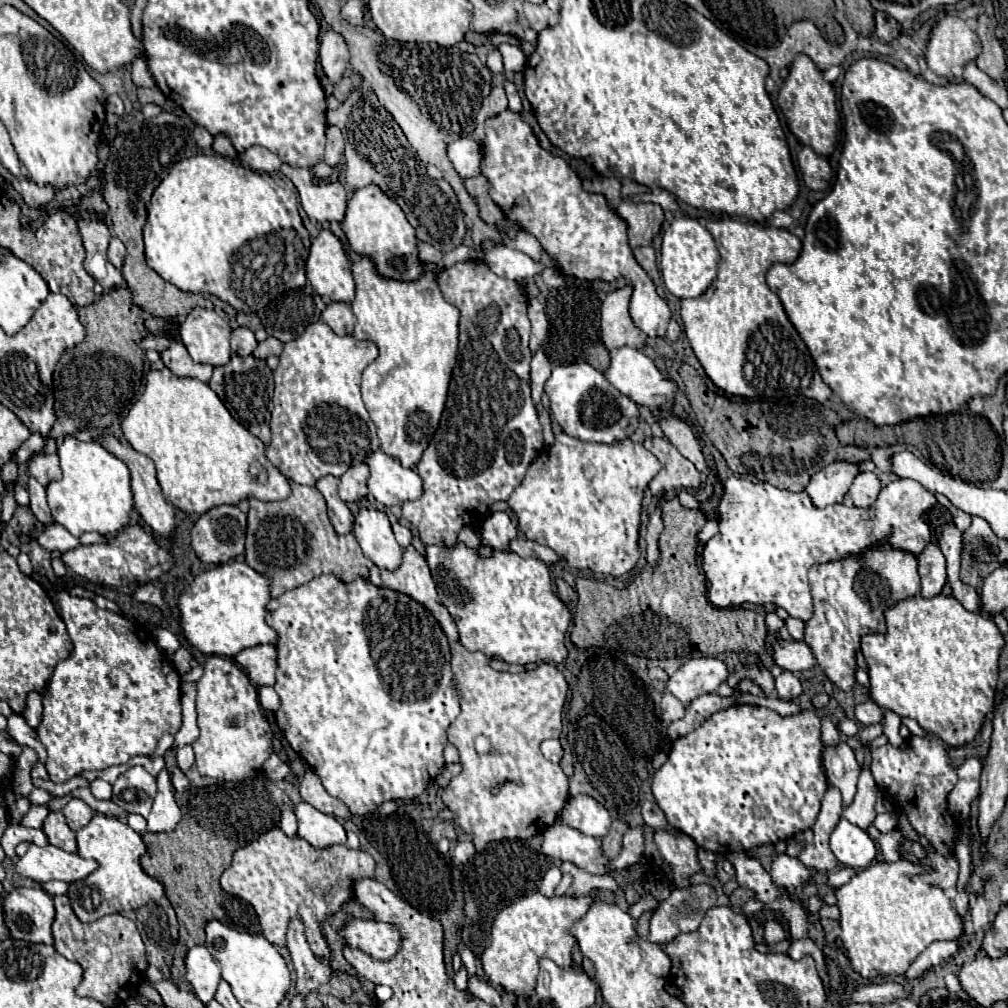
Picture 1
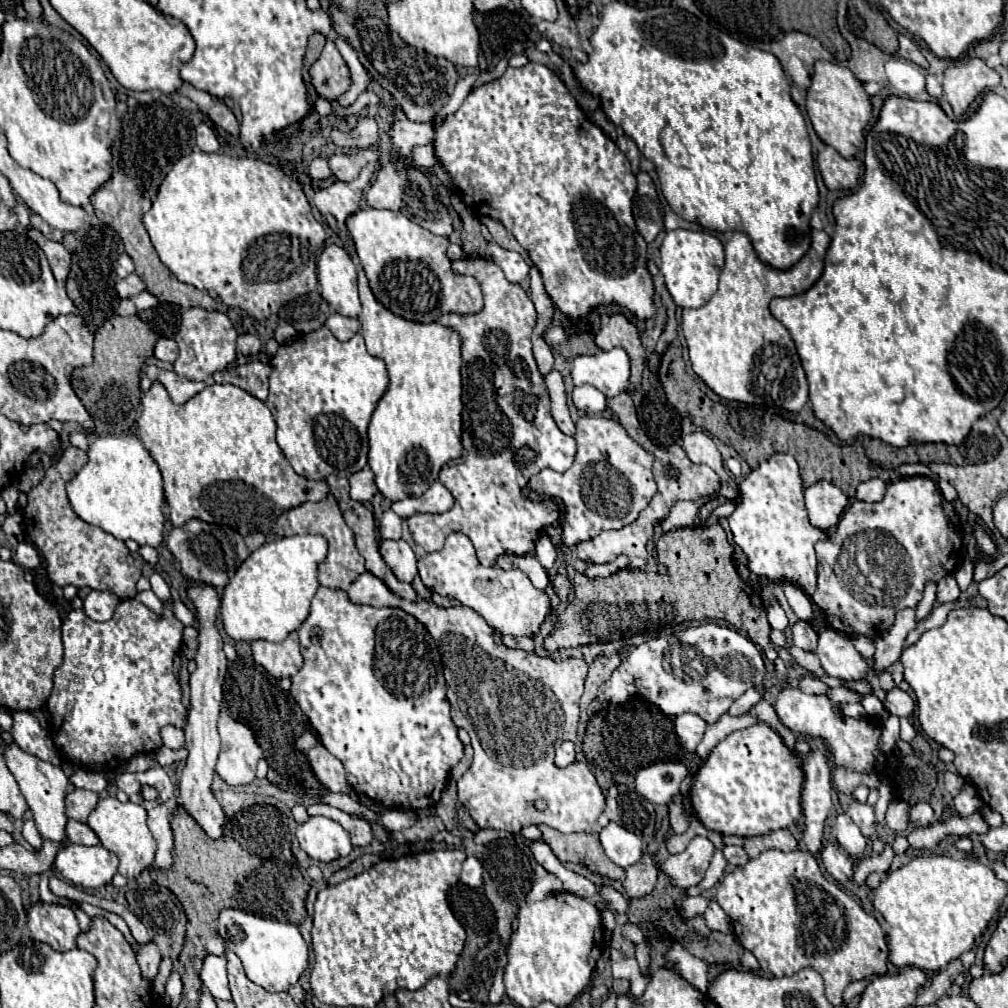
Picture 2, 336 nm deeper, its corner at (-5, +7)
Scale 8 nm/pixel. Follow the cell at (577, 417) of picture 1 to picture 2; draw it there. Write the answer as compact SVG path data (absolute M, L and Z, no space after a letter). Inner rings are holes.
M591 385L575 387L571 393L571 399L579 411L585 411L587 415L601 415L607 409L607 399L601 391L597 391Z

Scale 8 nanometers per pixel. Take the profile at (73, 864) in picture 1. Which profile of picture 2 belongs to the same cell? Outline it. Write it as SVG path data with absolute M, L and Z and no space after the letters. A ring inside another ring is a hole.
M65 843L55 855L55 867L59 873L77 887L97 889L107 885L117 873L117 855L109 853L101 845L85 847Z

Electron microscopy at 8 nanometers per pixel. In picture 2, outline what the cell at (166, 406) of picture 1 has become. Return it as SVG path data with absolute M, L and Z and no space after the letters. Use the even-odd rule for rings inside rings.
M155 381L143 395L141 405L143 411L137 419L137 433L145 449L159 465L165 483L165 499L169 503L169 519L175 527L183 527L189 519L197 517L207 523L235 527L243 535L253 531L267 535L279 513L305 501L321 501L327 497L329 487L323 481L309 481L291 469L275 441L275 419L267 405L235 385L207 385L201 393L179 405L173 403L167 389Z

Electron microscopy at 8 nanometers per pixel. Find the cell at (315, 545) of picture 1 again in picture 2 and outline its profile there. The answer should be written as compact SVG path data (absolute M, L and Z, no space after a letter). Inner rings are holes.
M327 493L327 499L317 501L317 503L303 503L299 507L293 507L285 513L281 513L275 521L275 525L271 527L273 535L279 537L287 537L287 535L323 535L329 543L329 553L325 557L323 563L319 563L319 583L325 587L333 587L333 589L347 589L359 575L365 573L365 561L359 555L357 547L355 547L355 539L353 539L353 531L345 525L339 505L335 501L335 497L331 493Z

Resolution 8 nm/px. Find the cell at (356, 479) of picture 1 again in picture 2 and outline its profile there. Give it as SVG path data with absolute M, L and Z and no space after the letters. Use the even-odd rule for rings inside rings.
M361 469L357 473L353 473L349 477L349 485L351 485L351 499L353 501L371 501L373 495L377 493L377 485L375 485L375 475L371 469Z

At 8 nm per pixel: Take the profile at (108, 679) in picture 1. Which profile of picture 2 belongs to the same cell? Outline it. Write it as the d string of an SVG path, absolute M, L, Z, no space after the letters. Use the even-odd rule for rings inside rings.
M123 599L111 621L105 621L105 623L97 623L93 619L87 617L87 613L83 609L77 609L77 611L71 611L67 615L67 619L63 621L63 645L65 645L65 659L63 659L63 665L55 671L55 677L53 677L53 691L49 695L49 701L47 701L47 711L49 711L49 717L51 717L51 727L49 727L49 733L53 735L53 743L55 747L59 749L59 753L63 755L63 761L79 767L79 769L93 769L93 771L101 771L101 773L107 773L107 771L117 771L119 767L123 767L133 755L137 753L153 753L157 751L159 747L163 747L163 739L159 735L159 731L165 727L165 725L173 725L177 729L185 729L187 725L187 709L183 705L183 695L181 695L181 685L177 681L177 677L173 675L173 655L179 651L181 647L181 637L183 637L183 625L173 617L171 613L171 607L165 605L165 615L163 617L157 617L153 611L149 611L141 601L137 599Z

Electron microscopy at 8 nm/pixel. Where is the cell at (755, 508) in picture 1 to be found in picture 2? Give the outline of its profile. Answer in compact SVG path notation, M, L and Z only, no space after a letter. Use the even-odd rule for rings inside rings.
M777 453L769 461L763 461L757 469L751 469L749 475L743 477L739 483L739 505L727 517L735 545L747 555L747 569L759 577L767 577L769 581L777 583L793 583L801 587L807 595L817 589L817 559L815 559L815 543L829 539L825 529L813 527L807 519L805 503L803 503L803 481L799 475L797 461L791 455Z

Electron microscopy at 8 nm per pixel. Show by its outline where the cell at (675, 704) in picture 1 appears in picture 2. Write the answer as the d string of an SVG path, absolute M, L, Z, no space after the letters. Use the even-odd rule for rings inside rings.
M683 713L683 715L677 715L673 721L675 721L675 731L681 739L681 745L687 751L695 751L695 747L703 739L707 723L697 713Z

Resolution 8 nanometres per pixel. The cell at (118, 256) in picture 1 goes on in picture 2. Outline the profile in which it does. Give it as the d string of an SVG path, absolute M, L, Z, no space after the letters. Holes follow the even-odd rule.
M121 253L119 261L117 261L117 275L119 275L119 277L127 277L131 271L133 271L133 261L131 261L131 257L129 257L127 253Z

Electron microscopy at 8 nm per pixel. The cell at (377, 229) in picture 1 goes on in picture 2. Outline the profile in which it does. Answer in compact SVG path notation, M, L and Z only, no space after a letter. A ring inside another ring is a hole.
M357 209L347 219L357 255L375 297L393 313L411 321L439 321L443 313L475 313L483 307L479 283L473 277L453 275L445 251L447 237L437 237L399 211Z

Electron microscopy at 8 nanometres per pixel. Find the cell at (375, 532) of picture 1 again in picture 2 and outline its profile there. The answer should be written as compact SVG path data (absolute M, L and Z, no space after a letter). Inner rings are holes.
M383 539L379 543L379 551L381 551L385 563L395 573L395 577L399 577L399 581L407 581L407 583L413 581L413 577L417 575L417 559L407 541Z

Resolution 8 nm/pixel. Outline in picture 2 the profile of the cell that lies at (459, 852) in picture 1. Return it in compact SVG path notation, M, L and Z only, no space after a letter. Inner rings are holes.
M469 855L463 863L463 869L461 869L461 881L469 887L481 887L481 883L483 883L481 873L483 873L481 863L473 855Z

